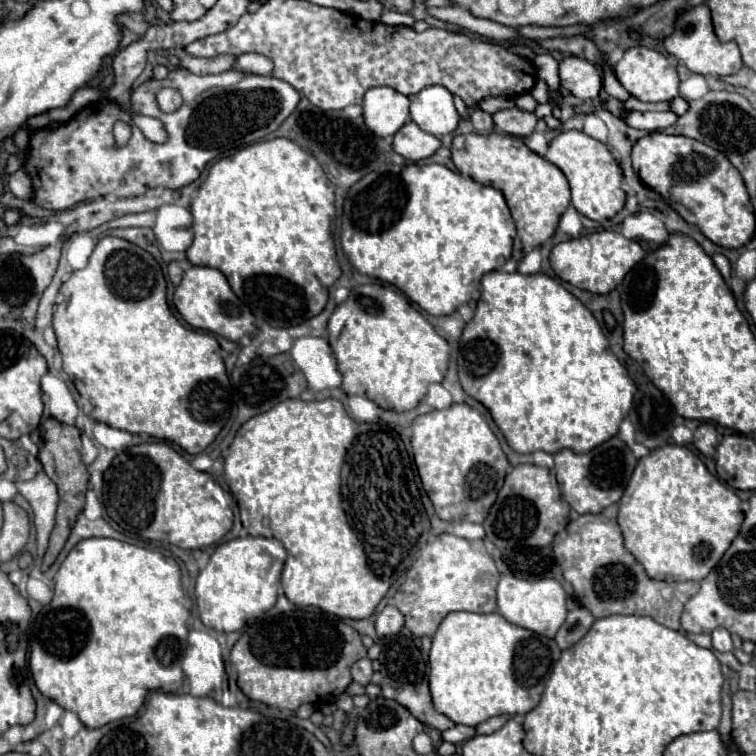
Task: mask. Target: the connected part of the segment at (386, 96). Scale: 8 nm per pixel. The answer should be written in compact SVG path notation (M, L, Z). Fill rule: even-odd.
M387 86L371 88L363 100L363 118L373 134L393 136L409 120L409 98Z

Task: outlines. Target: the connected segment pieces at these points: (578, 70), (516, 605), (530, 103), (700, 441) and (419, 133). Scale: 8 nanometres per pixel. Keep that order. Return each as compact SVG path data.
M567 56L559 62L559 80L577 98L595 98L601 90L601 72L585 58Z
M501 576L497 586L497 612L511 624L517 624L521 628L527 628L531 632L543 634L553 638L559 630L561 622L567 618L567 606L565 606L567 594L563 586L553 578L541 578L541 580L521 580L515 576Z
M529 92L518 96L515 100L515 104L521 110L527 112L534 112L536 106L538 105L537 101L532 97Z
M699 424L699 428L695 430L695 440L693 440L695 448L703 454L703 456L715 456L717 452L717 432L713 424Z
M407 122L395 134L395 140L393 140L395 152L411 162L419 162L433 156L439 150L439 146L441 146L441 140L435 138L433 134L423 132L415 122Z

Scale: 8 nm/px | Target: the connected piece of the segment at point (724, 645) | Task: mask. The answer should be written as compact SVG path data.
M717 628L711 634L713 638L713 648L719 652L731 652L733 650L733 642L731 642L731 634L725 628Z

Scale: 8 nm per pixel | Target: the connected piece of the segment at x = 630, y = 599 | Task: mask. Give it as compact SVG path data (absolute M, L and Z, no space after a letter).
M583 514L571 520L565 532L553 540L553 552L563 568L563 576L573 586L575 598L595 616L611 614L651 616L659 624L679 630L679 618L685 602L699 590L697 582L657 582L651 580L645 568L623 546L623 536L615 520L603 514Z

